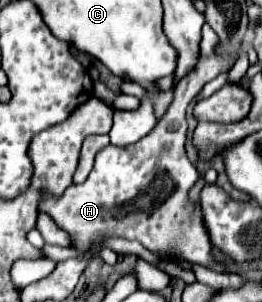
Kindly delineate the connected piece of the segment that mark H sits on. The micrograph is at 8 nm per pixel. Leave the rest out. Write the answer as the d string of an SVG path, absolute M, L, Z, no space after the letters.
M203 25L197 63L177 83L173 101L153 135L147 135L141 143L131 147L107 145L101 153L97 153L93 171L81 185L69 187L69 191L61 197L49 193L41 195L37 211L47 213L63 231L73 235L73 239L77 239L75 247L81 251L103 241L105 237L125 237L143 243L149 251L161 257L199 263L217 273L227 271L225 263L219 263L213 255L201 203L193 203L189 199L189 191L195 187L199 173L185 151L187 105L207 81L215 79L223 71L229 71L237 59L237 55L215 55L215 43L217 35L209 25Z

